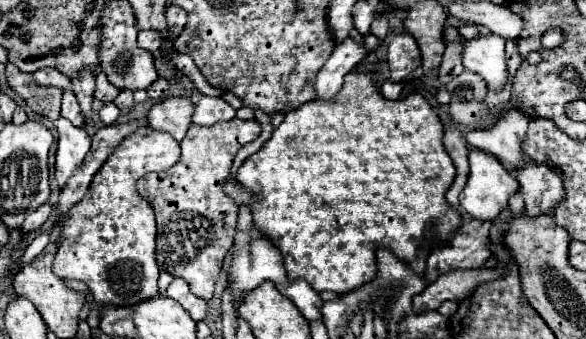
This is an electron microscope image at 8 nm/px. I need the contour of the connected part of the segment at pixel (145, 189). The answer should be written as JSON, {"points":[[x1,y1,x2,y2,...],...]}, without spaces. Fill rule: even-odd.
{"points":[[233,118,215,126,191,126,181,140,181,160,157,174,147,174,137,182,137,192,153,206,157,216,157,264,161,270,187,280,193,294,213,298,215,280,221,262,233,246,237,206,225,196,223,182,229,176,231,162,237,150,253,142,261,134,261,124,255,120]]}

